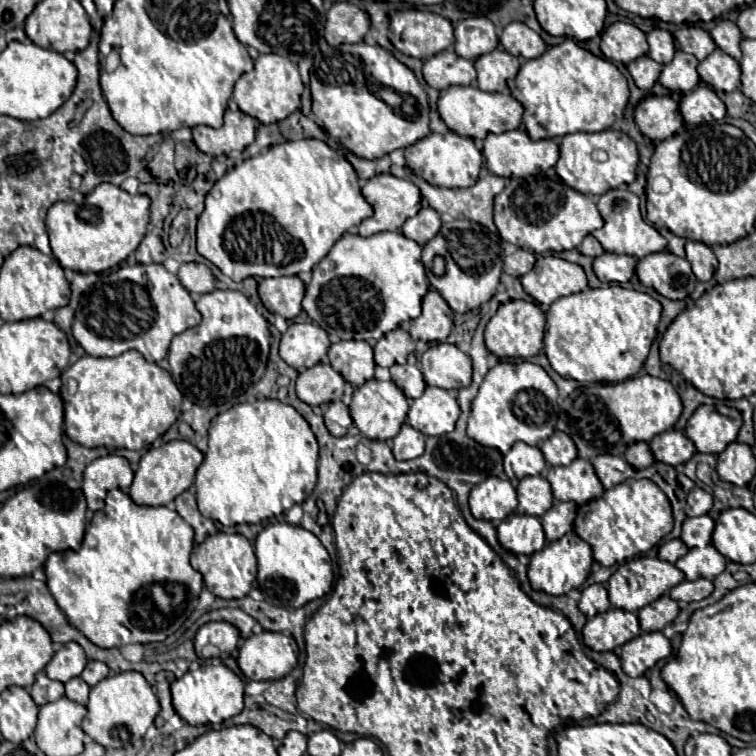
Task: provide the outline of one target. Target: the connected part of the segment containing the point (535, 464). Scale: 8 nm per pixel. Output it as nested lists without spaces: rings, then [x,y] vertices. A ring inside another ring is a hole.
[[[518,441],[506,455],[504,455],[504,473],[512,483],[520,481],[528,475],[540,475],[546,467],[544,455],[538,447],[526,445]]]

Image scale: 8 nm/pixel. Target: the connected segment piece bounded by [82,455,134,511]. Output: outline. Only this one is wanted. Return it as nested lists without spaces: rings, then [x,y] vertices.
[[[106,455],[106,457],[98,457],[96,461],[92,461],[86,471],[84,471],[84,497],[88,503],[88,509],[98,511],[98,489],[116,489],[118,487],[118,477],[128,477],[128,487],[132,483],[132,469],[130,463],[124,457],[116,457],[116,455]]]

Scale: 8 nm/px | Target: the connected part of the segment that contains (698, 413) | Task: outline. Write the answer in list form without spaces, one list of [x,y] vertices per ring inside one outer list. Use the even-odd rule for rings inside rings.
[[[700,405],[688,419],[684,433],[700,453],[718,455],[726,449],[728,443],[736,441],[740,427],[740,411],[730,407],[724,407],[724,411],[720,411],[716,405]]]

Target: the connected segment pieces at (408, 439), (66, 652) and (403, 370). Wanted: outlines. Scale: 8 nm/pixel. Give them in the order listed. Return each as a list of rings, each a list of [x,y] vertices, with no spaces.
[[[402,425],[400,433],[394,437],[394,445],[392,445],[392,453],[398,461],[410,461],[410,459],[416,459],[424,453],[424,441],[426,437],[412,429],[410,425]]]
[[[70,641],[70,643],[64,643],[54,653],[52,661],[46,665],[44,671],[46,671],[46,675],[50,679],[56,679],[56,681],[66,683],[72,677],[78,677],[84,671],[86,663],[88,663],[88,659],[86,659],[84,649],[78,643]]]
[[[408,363],[406,365],[392,365],[390,375],[392,375],[392,381],[404,391],[404,395],[408,399],[420,397],[426,389],[424,377],[416,365],[408,365]]]

